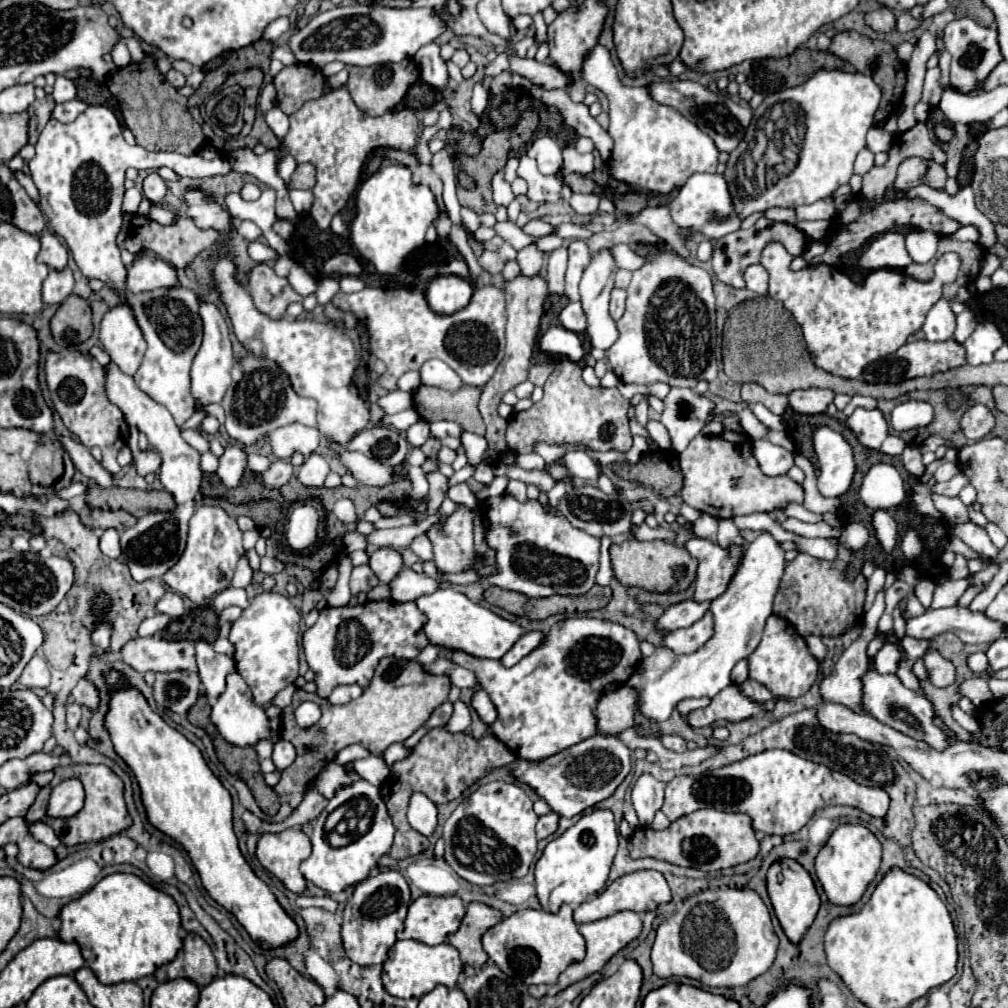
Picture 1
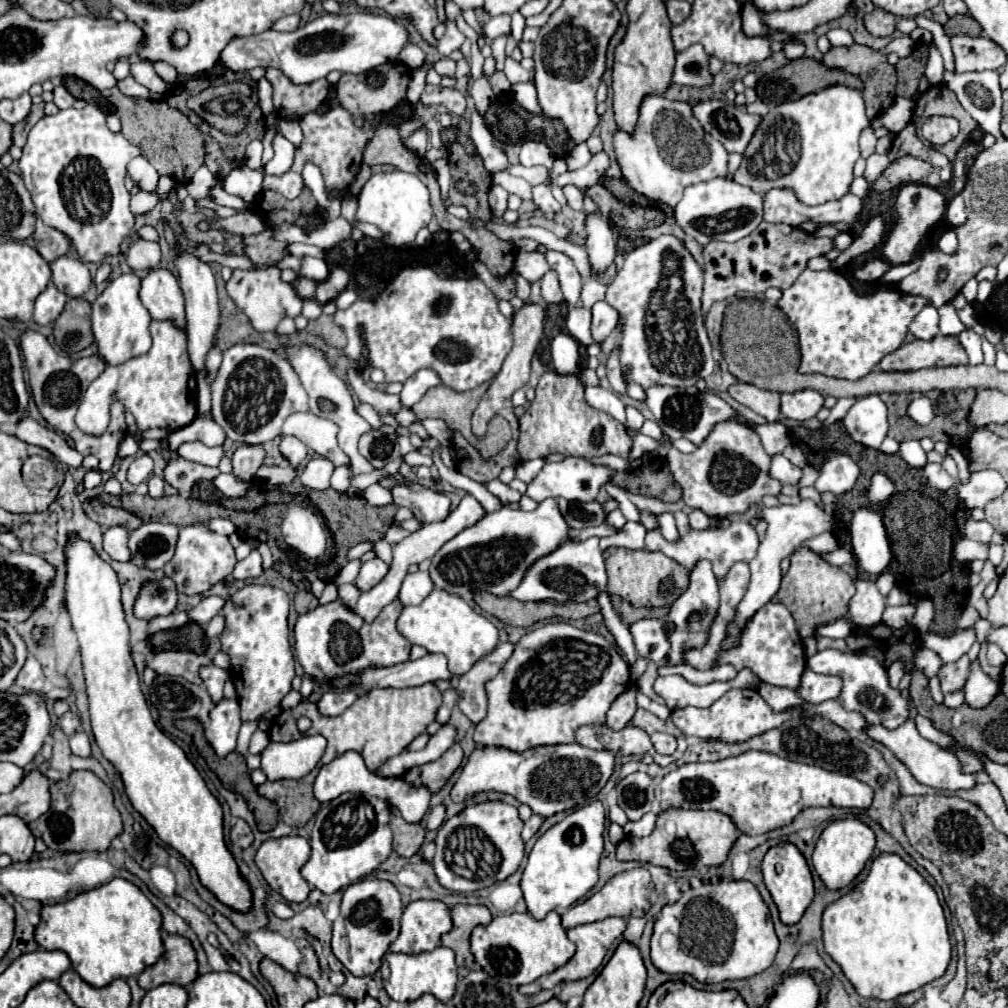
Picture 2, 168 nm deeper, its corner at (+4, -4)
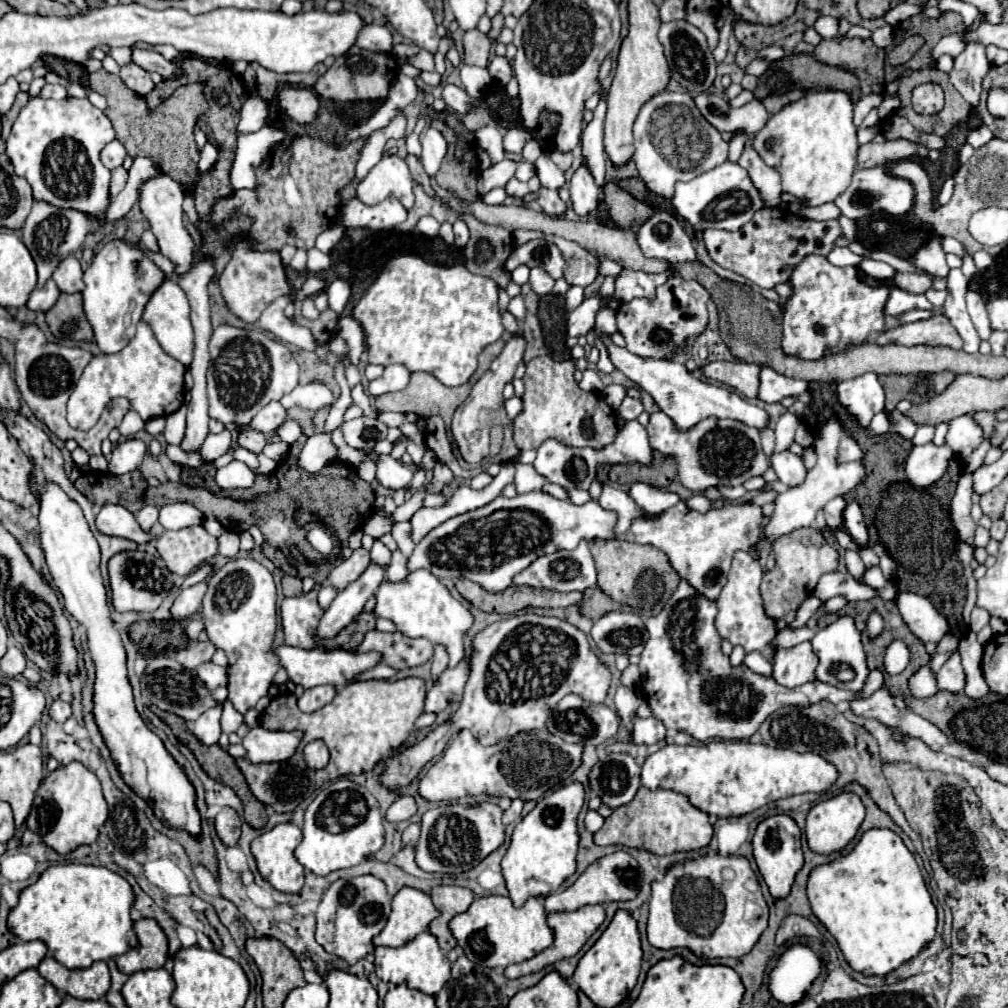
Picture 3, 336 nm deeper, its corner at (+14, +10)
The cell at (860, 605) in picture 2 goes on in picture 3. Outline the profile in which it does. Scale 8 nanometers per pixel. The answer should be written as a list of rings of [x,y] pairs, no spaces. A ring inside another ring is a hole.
[[[809,596],[799,608],[797,608],[797,616],[795,616],[795,620],[793,622],[789,622],[789,626],[787,628],[799,628],[799,626],[803,626],[809,618],[811,618],[811,614],[819,608],[819,604],[821,604],[821,600],[819,598],[815,598],[815,596]]]

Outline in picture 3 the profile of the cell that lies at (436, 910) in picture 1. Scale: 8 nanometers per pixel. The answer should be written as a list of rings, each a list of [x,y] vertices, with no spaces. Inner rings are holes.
[[[401,888],[393,896],[387,926],[373,938],[375,946],[403,946],[417,934],[425,932],[429,922],[437,918],[439,910],[433,906],[429,894],[415,888]]]

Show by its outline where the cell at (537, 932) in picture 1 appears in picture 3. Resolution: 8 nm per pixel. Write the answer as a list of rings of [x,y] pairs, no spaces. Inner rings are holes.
[[[507,896],[475,898],[465,912],[449,922],[449,928],[465,956],[487,968],[507,968],[533,958],[553,944],[553,930],[547,926],[547,914],[539,898],[529,898],[521,908],[515,908]]]

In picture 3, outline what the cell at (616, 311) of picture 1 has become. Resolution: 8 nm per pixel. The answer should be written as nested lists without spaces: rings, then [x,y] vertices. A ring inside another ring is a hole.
[[[597,296],[593,298],[585,298],[583,304],[579,308],[575,308],[571,314],[569,314],[569,320],[567,320],[567,334],[569,336],[585,336],[589,330],[593,330],[593,324],[595,324],[595,314],[601,306],[601,300]]]

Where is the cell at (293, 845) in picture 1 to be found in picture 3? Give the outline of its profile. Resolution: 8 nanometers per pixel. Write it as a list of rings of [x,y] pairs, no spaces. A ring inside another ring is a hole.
[[[287,822],[287,824],[279,824],[275,826],[273,830],[257,836],[253,842],[251,842],[251,852],[257,860],[257,868],[263,876],[263,880],[267,880],[275,890],[279,892],[285,892],[285,894],[297,894],[301,888],[303,888],[303,866],[301,862],[295,858],[295,848],[299,846],[303,834],[301,834],[301,828],[297,828],[295,824]]]

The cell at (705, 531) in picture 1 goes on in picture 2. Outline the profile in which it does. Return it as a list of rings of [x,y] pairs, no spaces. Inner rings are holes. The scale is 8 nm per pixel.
[[[677,512],[679,542],[671,544],[671,550],[669,550],[669,544],[667,542],[663,544],[663,536],[661,536],[659,530],[647,532],[645,548],[651,550],[651,552],[663,552],[665,556],[669,556],[675,562],[679,562],[681,566],[685,566],[687,570],[691,570],[697,560],[707,558],[707,560],[713,562],[713,572],[715,572],[717,578],[721,578],[735,562],[749,562],[749,560],[755,558],[759,540],[757,540],[757,532],[755,532],[753,526],[749,526],[745,522],[733,522],[729,528],[719,528],[719,530],[693,530],[693,528],[687,526],[687,522],[683,522],[683,518],[687,520],[687,514]]]

